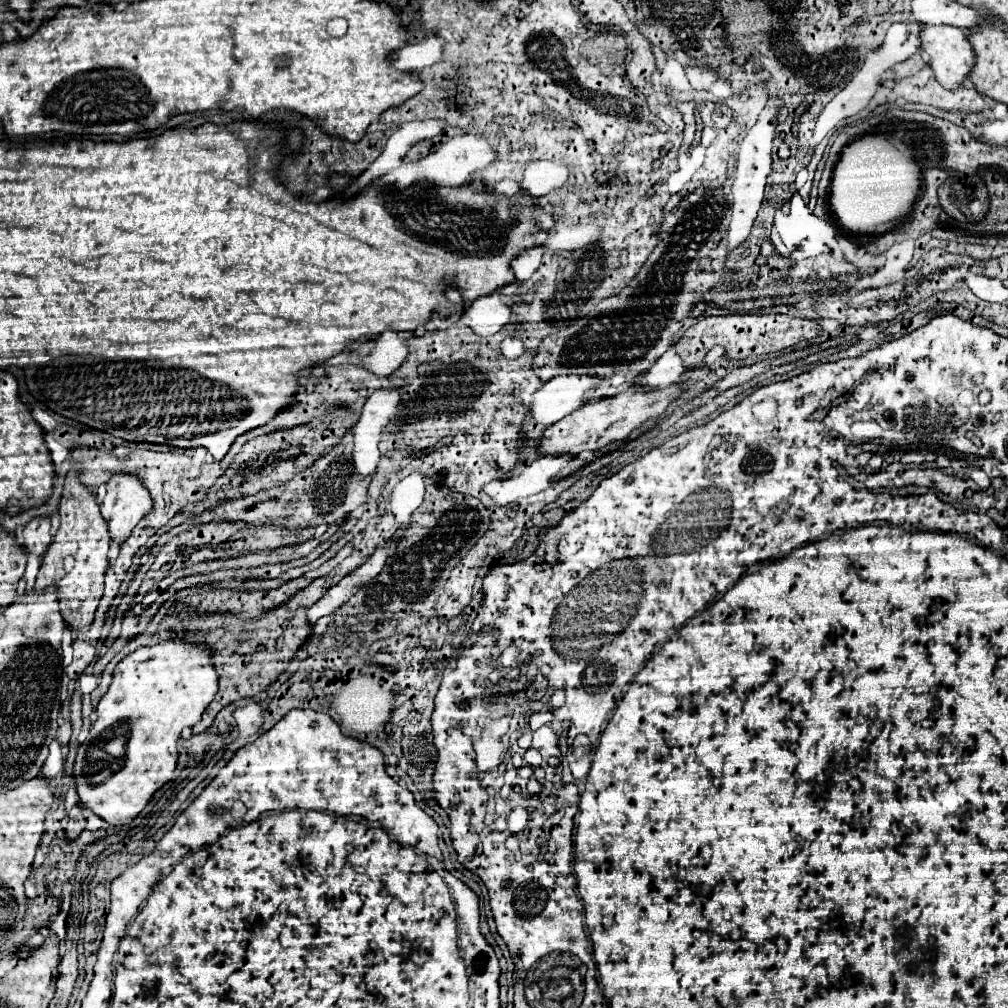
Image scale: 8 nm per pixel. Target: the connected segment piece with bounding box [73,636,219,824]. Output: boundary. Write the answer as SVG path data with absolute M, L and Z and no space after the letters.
M185 636L161 640L155 646L141 646L125 656L113 672L113 682L97 706L97 720L87 740L77 750L73 774L77 778L79 802L91 808L109 824L131 822L149 802L155 790L173 778L177 766L177 740L185 726L201 722L205 708L219 690L217 670L205 642L189 642Z

